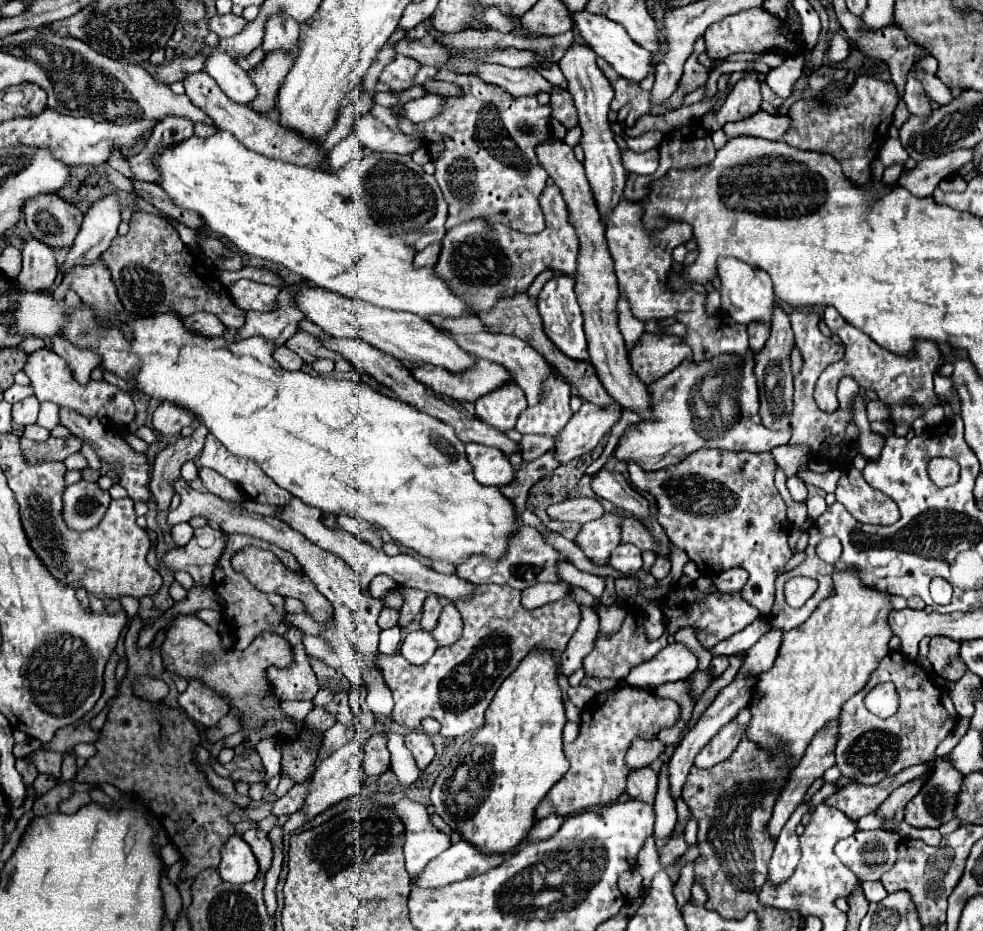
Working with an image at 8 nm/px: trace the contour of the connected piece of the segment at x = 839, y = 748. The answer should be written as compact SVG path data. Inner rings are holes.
M892 652L886 654L878 668L872 672L870 676L870 684L866 684L866 688L862 688L862 692L858 692L858 696L852 696L852 700L848 700L842 708L842 716L838 722L838 742L836 742L836 768L840 770L840 774L852 782L858 784L878 784L880 780L884 780L886 776L894 776L898 772L902 772L908 766L914 764L930 764L934 760L934 752L938 748L938 744L956 730L960 722L960 716L952 704L952 696L946 688L940 688L936 682L932 682L932 678L928 676L928 672L916 662L906 658L902 652ZM882 682L892 682L896 686L898 692L898 712L890 718L878 718L872 712L866 710L864 706L864 696L878 684Z

